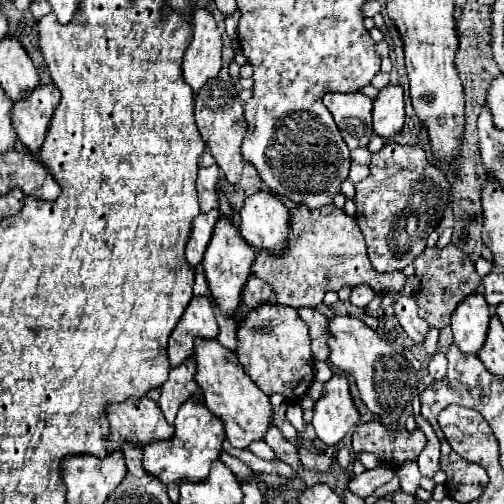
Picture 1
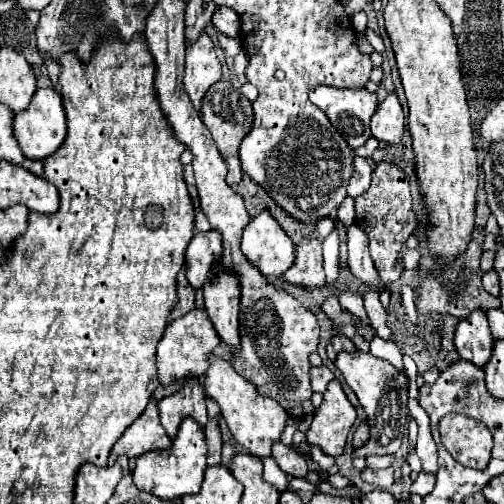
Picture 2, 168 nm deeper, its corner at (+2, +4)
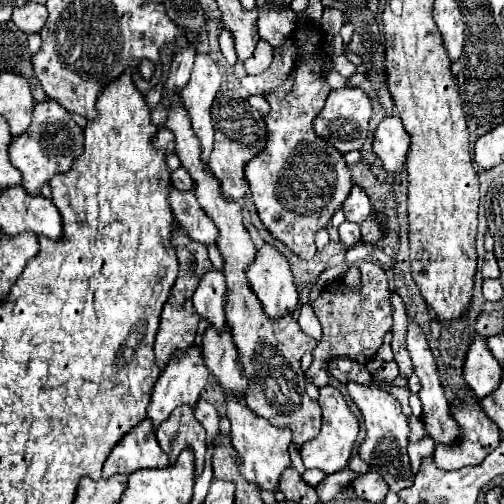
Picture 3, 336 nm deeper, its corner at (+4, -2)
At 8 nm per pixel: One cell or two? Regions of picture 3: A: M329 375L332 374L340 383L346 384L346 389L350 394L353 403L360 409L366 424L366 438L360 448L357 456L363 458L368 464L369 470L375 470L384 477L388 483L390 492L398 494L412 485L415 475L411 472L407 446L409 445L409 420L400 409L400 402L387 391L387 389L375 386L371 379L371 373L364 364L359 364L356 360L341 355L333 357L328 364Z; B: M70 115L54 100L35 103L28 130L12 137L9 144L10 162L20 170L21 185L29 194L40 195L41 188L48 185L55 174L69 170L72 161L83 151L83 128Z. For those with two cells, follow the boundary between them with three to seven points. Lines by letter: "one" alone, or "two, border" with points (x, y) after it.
A: two, border (345, 383), (350, 378), (360, 383), (372, 384)
B: one

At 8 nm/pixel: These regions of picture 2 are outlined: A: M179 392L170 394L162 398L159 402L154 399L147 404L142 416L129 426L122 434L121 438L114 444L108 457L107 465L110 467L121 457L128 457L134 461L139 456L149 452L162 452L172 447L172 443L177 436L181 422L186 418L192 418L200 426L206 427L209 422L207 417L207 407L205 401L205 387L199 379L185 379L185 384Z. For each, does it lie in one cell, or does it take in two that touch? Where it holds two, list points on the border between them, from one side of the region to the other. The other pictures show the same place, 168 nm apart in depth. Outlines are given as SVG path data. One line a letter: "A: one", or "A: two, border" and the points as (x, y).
A: two, border (157, 402), (159, 421), (165, 433), (172, 441)

